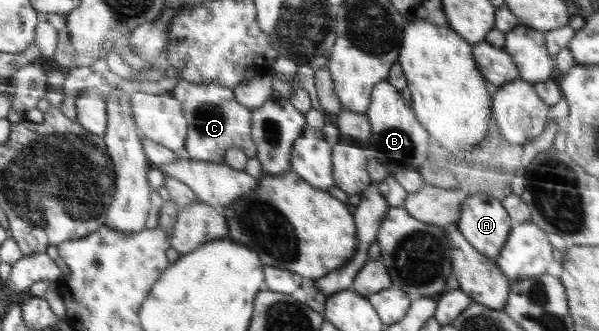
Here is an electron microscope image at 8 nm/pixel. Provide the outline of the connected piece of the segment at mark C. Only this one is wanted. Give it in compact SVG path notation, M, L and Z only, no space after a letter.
M179 78L179 83L171 94L174 99L181 101L182 111L188 120L188 141L185 142L188 159L224 164L225 153L234 148L241 149L250 158L255 157L257 146L250 139L253 111L238 103L230 88L216 82L200 84Z

